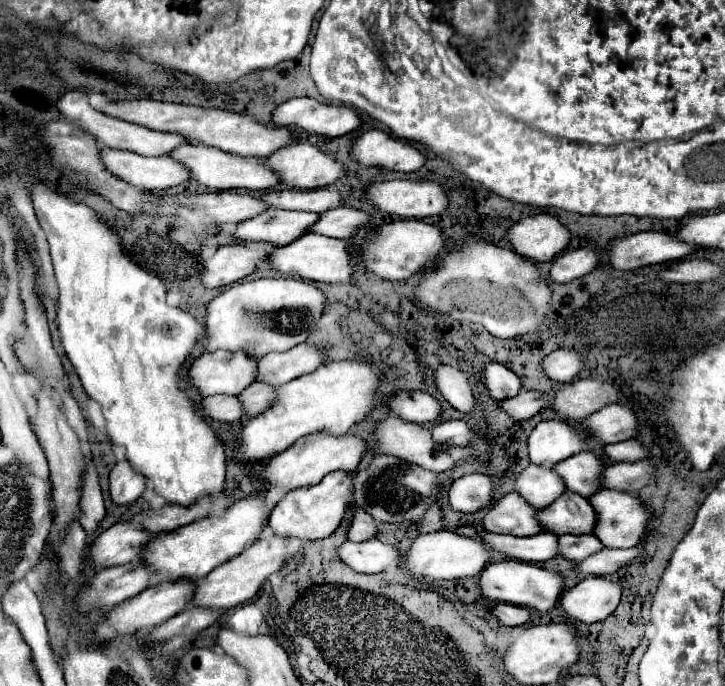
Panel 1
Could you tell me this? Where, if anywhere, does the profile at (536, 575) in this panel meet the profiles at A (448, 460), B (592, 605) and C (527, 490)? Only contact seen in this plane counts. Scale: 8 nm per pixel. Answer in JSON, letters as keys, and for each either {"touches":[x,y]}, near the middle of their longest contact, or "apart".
{"A":"apart","B":{"touches":[557,599]},"C":"apart"}

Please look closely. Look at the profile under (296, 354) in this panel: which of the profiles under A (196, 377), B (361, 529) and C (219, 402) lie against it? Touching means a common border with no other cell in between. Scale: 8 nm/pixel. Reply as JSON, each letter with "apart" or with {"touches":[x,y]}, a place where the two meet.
{"A":{"touches":[255,368]},"B":"apart","C":"apart"}

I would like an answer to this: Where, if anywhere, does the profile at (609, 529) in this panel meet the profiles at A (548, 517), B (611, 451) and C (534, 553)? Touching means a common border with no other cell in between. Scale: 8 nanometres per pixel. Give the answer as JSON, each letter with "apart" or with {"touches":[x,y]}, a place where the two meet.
{"A":{"touches":[593,512]},"B":"apart","C":"apart"}

